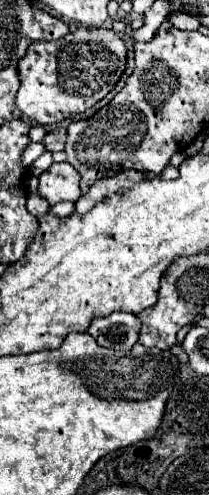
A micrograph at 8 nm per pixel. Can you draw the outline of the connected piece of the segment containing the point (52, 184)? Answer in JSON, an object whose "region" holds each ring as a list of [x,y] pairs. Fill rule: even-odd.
{"region":[[[53,163],[45,173],[39,175],[39,195],[51,205],[59,201],[77,201],[81,195],[79,173],[67,163]]]}

